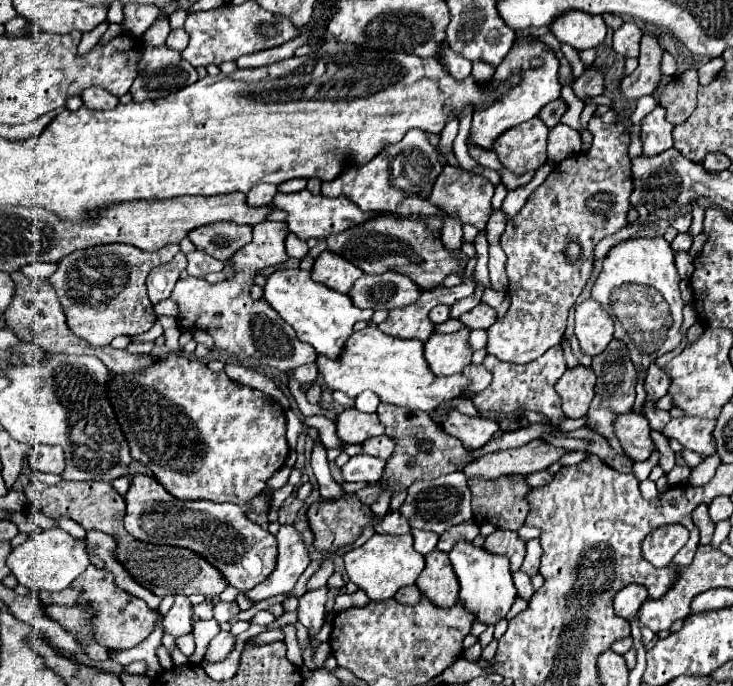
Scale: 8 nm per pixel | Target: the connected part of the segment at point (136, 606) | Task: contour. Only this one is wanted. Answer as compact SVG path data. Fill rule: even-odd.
M87 566L83 574L79 574L71 586L67 586L61 592L41 592L39 594L43 604L93 604L97 608L97 624L93 624L93 634L97 636L97 642L105 648L133 648L141 644L153 630L153 624L157 620L157 612L147 608L147 604L135 596L129 596L125 590L117 588L113 584L113 576L109 572Z

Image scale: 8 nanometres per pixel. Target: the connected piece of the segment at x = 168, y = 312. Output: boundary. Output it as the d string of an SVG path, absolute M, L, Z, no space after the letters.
M167 298L166 300L161 301L159 304L156 304L153 309L157 316L173 316L173 318L177 318L179 316L179 310L177 310L177 304L171 300L171 298Z

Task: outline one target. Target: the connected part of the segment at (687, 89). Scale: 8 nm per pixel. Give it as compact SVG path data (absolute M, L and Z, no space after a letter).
M693 68L685 70L679 78L673 78L665 86L659 104L667 110L665 118L673 126L685 122L691 116L691 112L697 104L697 88L699 88L697 70L693 70Z

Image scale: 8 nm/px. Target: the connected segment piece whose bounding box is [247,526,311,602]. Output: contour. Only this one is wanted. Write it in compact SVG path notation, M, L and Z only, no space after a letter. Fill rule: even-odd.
M281 526L277 532L277 544L279 556L275 570L261 584L257 584L257 588L247 592L247 596L255 602L289 592L311 562L305 542L295 526Z

